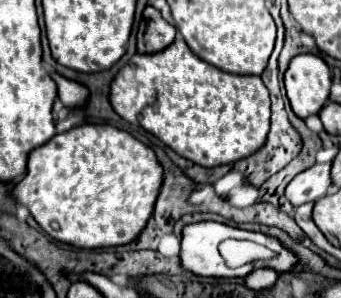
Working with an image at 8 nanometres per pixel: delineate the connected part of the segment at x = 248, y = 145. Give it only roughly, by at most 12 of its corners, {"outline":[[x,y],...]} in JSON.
{"outline":[[180,33],[136,53],[110,105],[202,167],[270,131],[262,79],[222,73]]}

